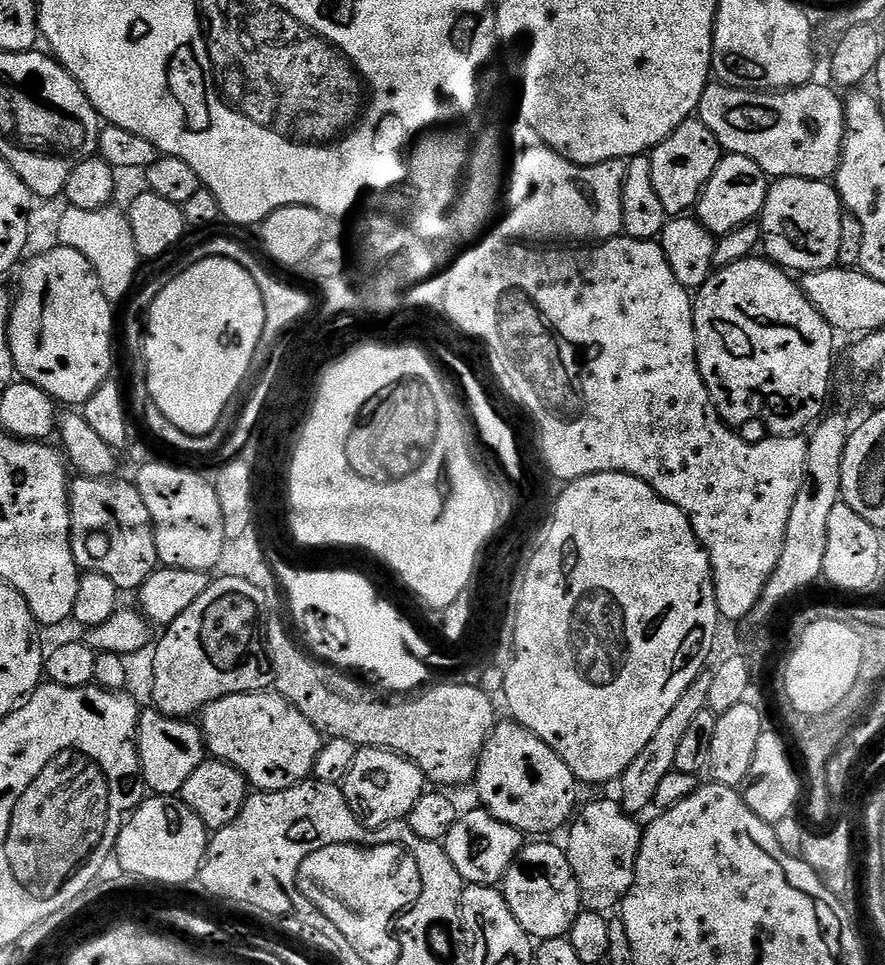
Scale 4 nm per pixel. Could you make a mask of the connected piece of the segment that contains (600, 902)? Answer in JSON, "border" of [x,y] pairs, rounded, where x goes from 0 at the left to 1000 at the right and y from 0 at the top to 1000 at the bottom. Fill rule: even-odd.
{"border":[[[695,828],[669,829],[650,842],[642,862],[640,882],[644,902],[653,914],[656,938],[666,945],[687,947],[699,942],[705,927],[716,918],[721,881],[728,858],[718,845],[706,841]]]}

